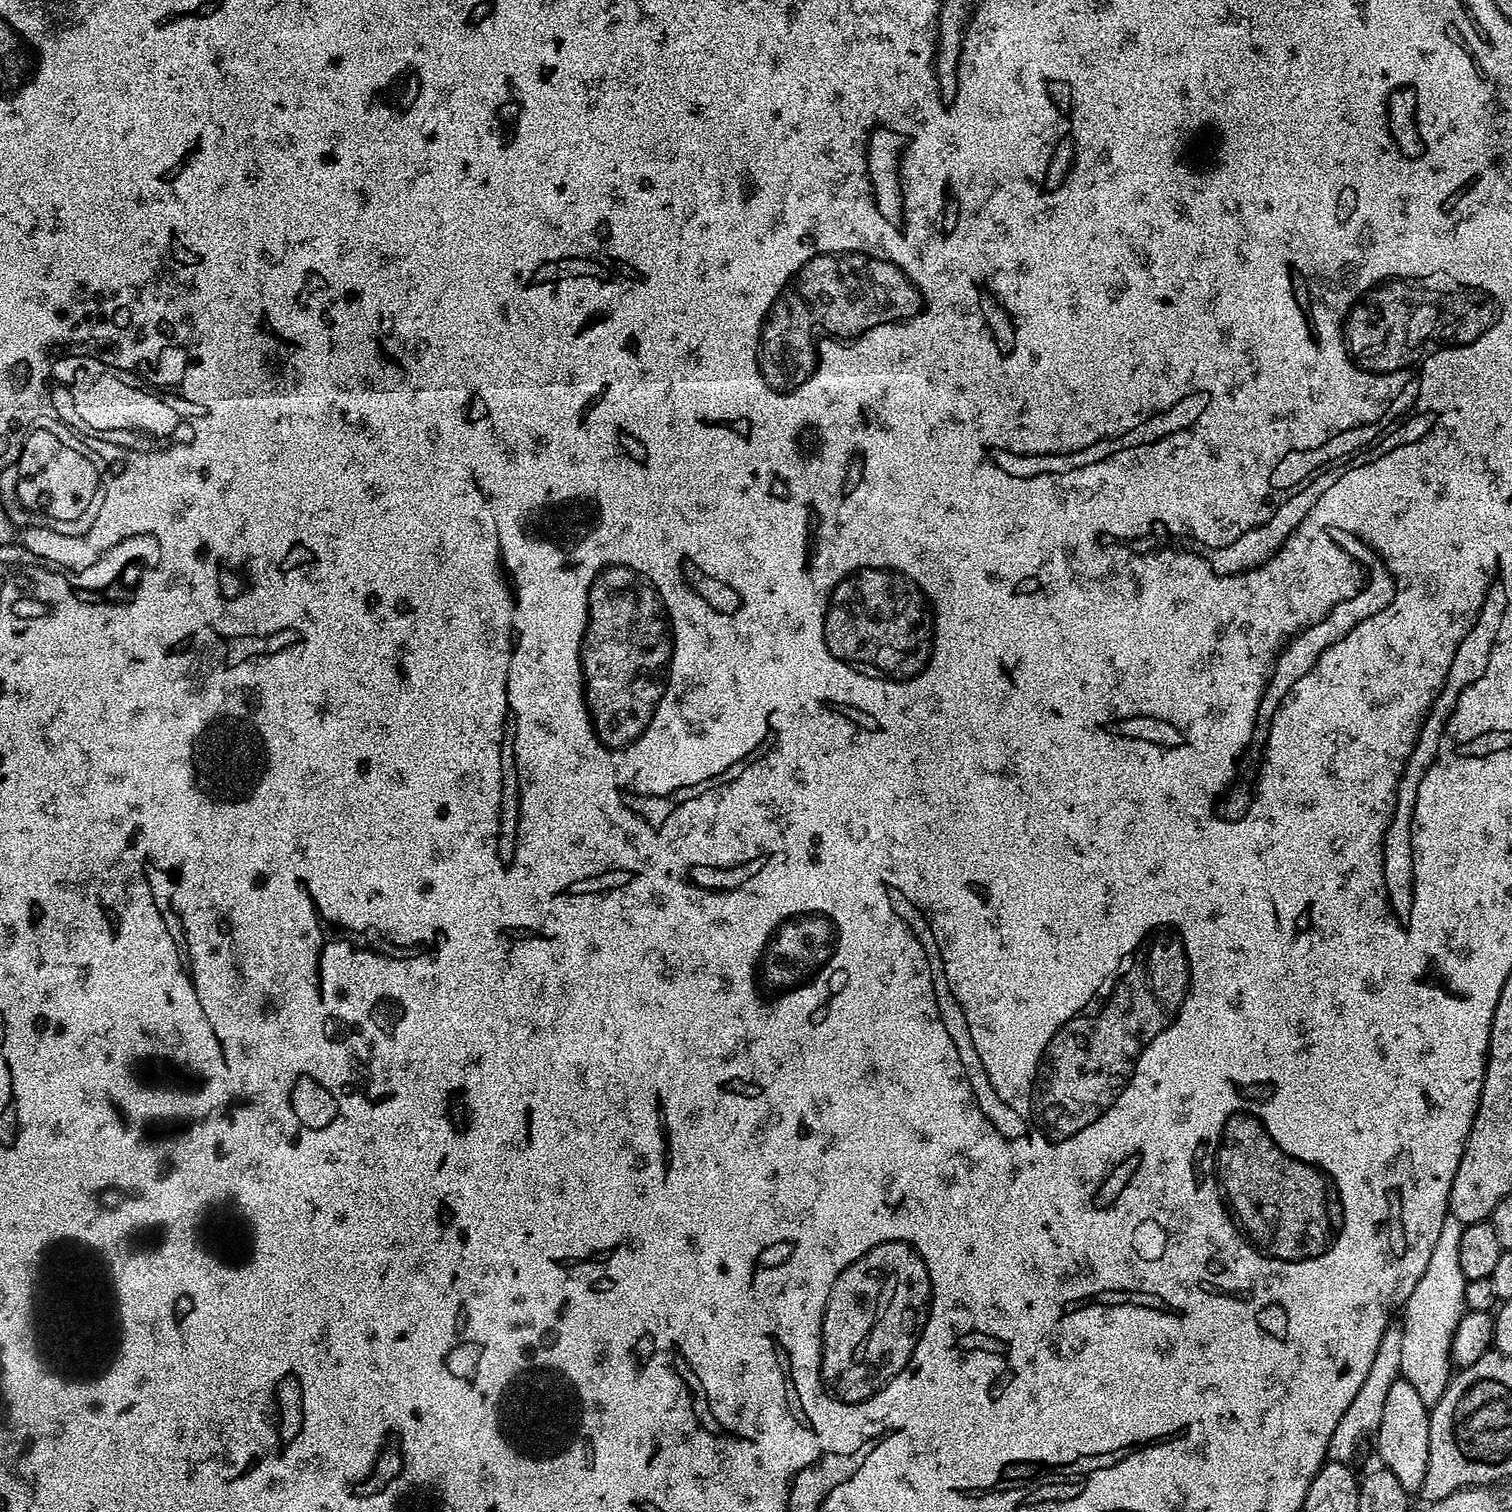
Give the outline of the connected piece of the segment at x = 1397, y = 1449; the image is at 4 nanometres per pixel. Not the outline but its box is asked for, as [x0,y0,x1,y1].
[1374,1378,1430,1494]

